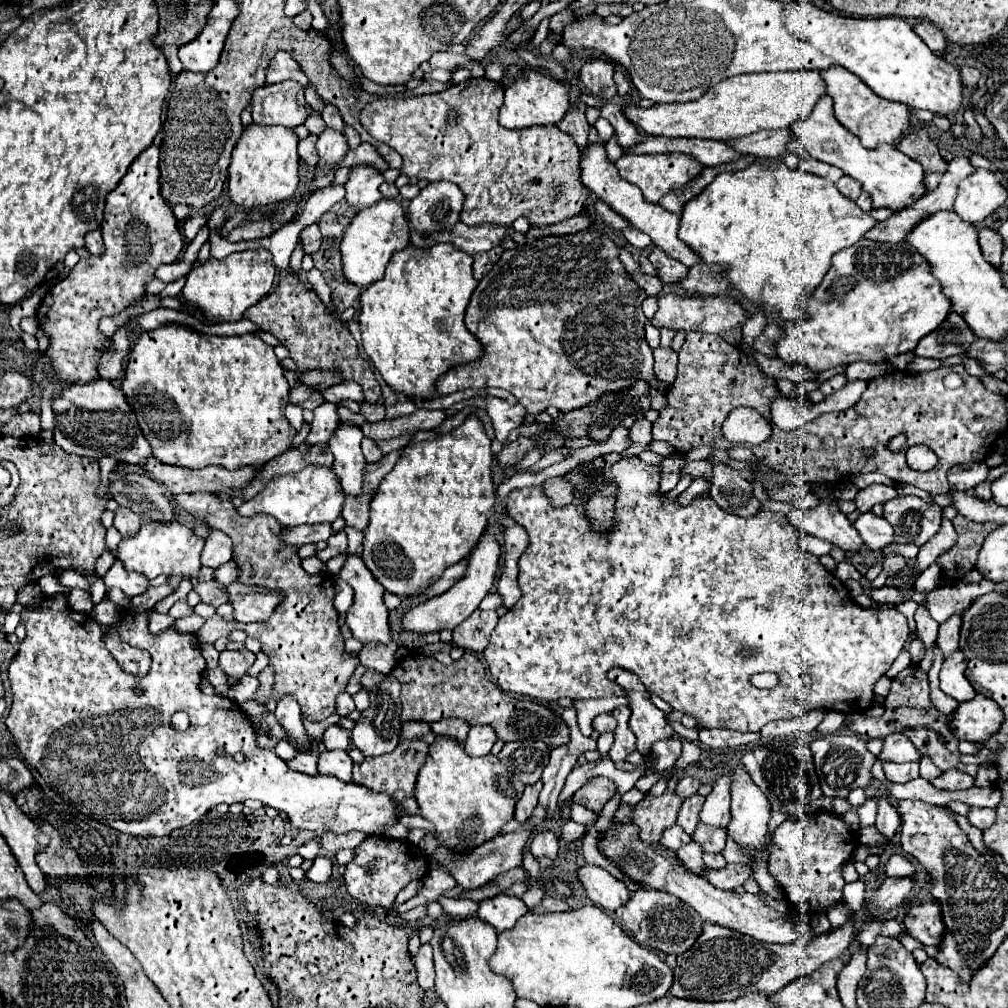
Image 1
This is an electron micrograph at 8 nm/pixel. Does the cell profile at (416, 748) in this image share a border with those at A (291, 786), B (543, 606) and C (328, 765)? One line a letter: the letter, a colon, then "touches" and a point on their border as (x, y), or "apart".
A: touches (376, 792)
B: apart
C: touches (352, 772)

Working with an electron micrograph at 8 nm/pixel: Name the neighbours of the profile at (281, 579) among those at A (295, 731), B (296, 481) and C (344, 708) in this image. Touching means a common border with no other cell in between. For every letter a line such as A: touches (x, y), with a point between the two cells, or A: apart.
A: touches (295, 700)
B: touches (259, 514)
C: touches (336, 700)

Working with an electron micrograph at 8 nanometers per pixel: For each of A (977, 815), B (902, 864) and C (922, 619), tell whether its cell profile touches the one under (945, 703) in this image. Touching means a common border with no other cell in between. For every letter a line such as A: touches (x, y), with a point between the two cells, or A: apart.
A: apart
B: apart
C: touches (933, 660)

